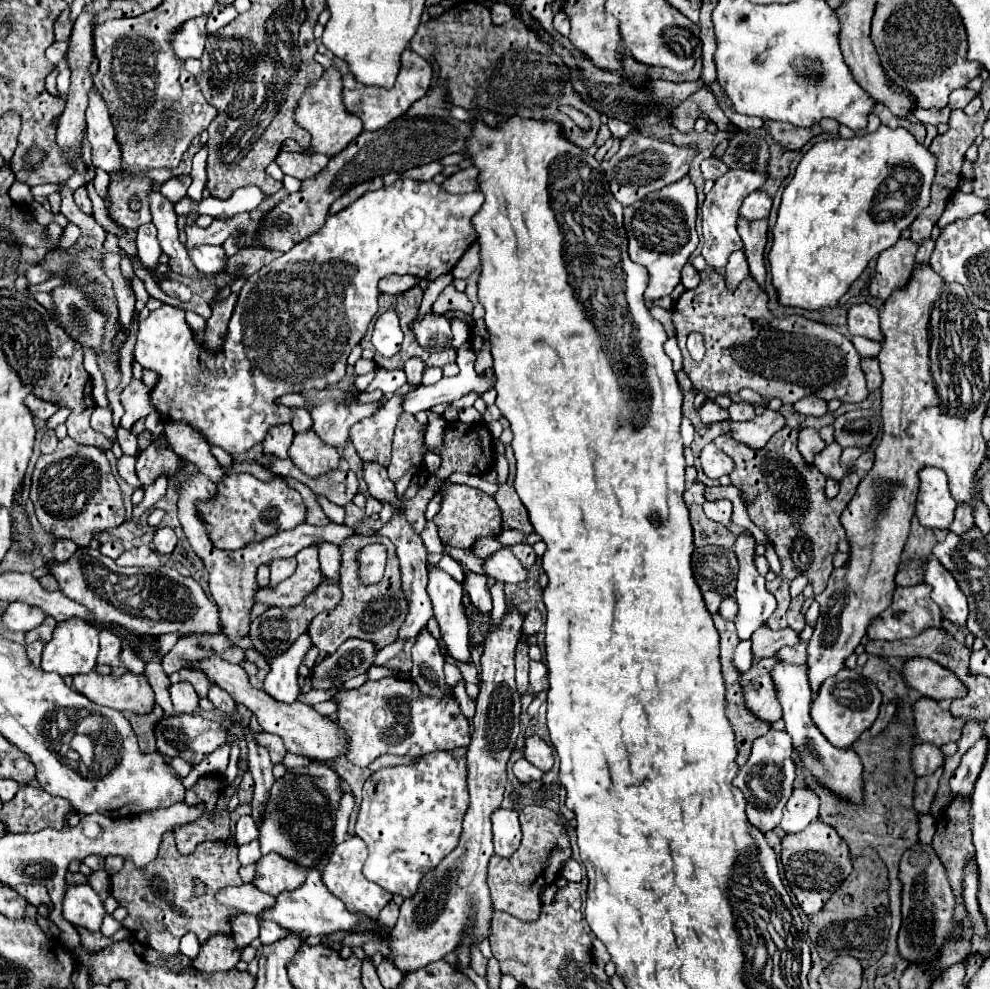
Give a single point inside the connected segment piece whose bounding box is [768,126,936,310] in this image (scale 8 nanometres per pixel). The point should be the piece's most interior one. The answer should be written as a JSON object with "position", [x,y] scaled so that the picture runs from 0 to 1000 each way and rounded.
{"position":[832,240]}

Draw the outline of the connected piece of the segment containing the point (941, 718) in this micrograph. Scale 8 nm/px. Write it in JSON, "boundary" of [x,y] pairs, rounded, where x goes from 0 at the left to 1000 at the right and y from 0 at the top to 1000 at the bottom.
{"boundary":[[[929,706],[923,710],[923,728],[925,728],[925,744],[931,750],[954,754],[958,750],[968,750],[972,744],[974,726],[966,726],[960,718],[952,716],[947,710]]]}

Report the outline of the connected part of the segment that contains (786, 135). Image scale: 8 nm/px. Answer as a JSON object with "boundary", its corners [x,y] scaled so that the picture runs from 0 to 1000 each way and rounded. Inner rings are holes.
{"boundary":[[[832,121],[826,123],[824,127],[818,129],[806,129],[794,123],[772,123],[774,133],[794,152],[808,152],[818,140],[834,133],[834,135],[844,135],[846,133],[846,123]]]}

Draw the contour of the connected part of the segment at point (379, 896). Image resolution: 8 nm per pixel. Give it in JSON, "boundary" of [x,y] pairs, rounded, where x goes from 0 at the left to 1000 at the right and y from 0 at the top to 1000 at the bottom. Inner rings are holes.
{"boundary":[[[352,845],[345,853],[339,855],[331,876],[327,878],[325,882],[325,892],[329,894],[329,898],[339,906],[343,908],[354,922],[368,922],[372,924],[374,928],[382,928],[384,920],[396,910],[396,904],[390,902],[388,898],[384,898],[382,894],[374,892],[368,888],[366,884],[366,876],[368,876],[368,870],[370,870],[370,855],[368,855],[368,849],[362,847],[362,845]]]}

